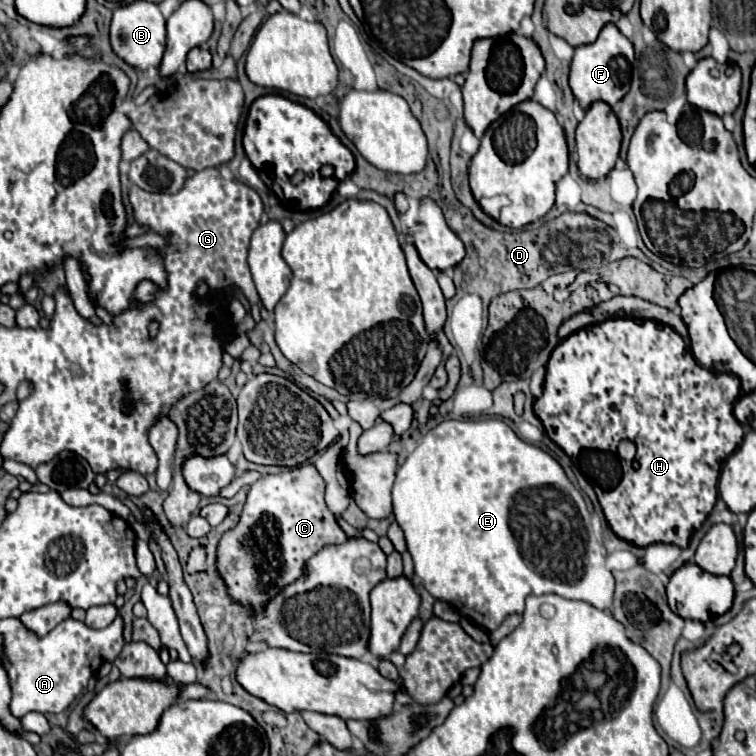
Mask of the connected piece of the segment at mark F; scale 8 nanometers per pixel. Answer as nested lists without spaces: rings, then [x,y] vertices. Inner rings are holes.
[[[606,25],[598,39],[590,45],[576,47],[570,63],[570,89],[582,109],[588,109],[596,101],[604,101],[614,107],[630,91],[630,73],[636,61],[632,43],[618,31],[616,25]]]

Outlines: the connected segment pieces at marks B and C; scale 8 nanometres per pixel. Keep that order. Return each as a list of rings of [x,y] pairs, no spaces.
[[[132,3],[132,7],[118,7],[110,25],[112,51],[136,71],[160,67],[166,49],[166,21],[156,3]]]
[[[304,463],[294,469],[286,469],[276,475],[260,477],[250,485],[244,511],[234,529],[226,531],[220,539],[218,547],[218,571],[226,585],[230,587],[232,599],[240,599],[248,609],[260,609],[280,587],[292,583],[302,575],[304,563],[322,547],[332,543],[344,543],[348,537],[338,527],[332,511],[324,503],[324,479],[316,471],[314,465]]]

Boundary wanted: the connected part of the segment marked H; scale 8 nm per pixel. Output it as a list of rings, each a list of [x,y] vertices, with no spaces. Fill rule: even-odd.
[[[608,319],[572,333],[556,347],[546,367],[544,393],[534,401],[534,413],[544,423],[546,435],[564,449],[592,483],[606,521],[620,539],[636,547],[670,543],[686,549],[692,533],[714,509],[724,459],[742,443],[744,429],[732,415],[740,391],[734,375],[722,375],[720,379],[720,375],[700,367],[690,347],[672,327],[650,319],[642,323]],[[620,439],[636,443],[634,465],[618,457],[616,445]]]

